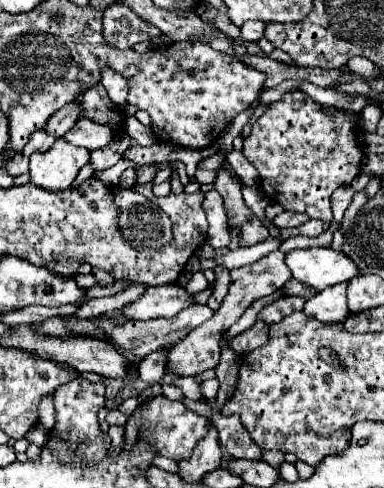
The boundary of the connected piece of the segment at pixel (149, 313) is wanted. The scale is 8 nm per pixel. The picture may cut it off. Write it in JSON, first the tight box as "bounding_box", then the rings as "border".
{"bounding_box":[123,286,193,320],"border":[[[155,286],[155,288],[147,288],[147,294],[143,294],[139,300],[135,300],[133,304],[127,304],[123,308],[123,314],[129,320],[153,320],[153,318],[175,318],[181,310],[185,310],[187,306],[193,306],[193,294],[189,294],[185,288],[181,286]]]}

